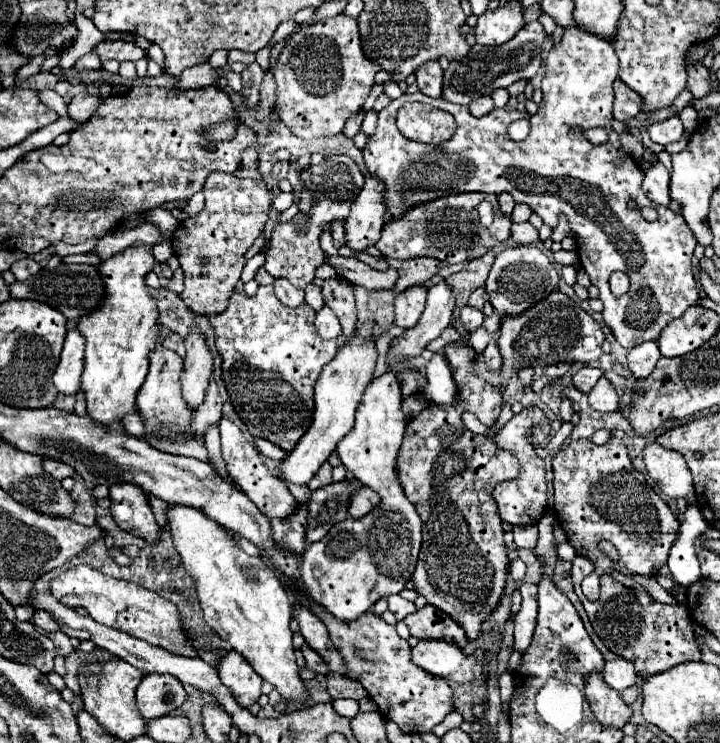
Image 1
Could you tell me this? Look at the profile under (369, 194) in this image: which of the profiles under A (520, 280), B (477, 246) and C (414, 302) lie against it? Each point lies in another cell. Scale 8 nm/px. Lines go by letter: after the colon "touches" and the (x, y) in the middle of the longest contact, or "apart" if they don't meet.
A: apart
B: touches (381, 229)
C: apart

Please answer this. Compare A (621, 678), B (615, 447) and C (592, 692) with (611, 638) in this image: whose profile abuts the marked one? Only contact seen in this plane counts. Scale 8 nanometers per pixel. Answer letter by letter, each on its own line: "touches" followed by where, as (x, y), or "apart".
A: touches (632, 663)
B: touches (599, 587)
C: apart

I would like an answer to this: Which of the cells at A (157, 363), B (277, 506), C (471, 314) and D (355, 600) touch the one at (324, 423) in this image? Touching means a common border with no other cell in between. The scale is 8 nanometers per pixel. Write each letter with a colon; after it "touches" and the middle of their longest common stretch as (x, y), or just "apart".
A: apart
B: touches (280, 480)
C: apart
D: touches (354, 414)

